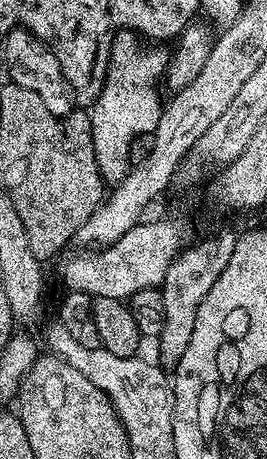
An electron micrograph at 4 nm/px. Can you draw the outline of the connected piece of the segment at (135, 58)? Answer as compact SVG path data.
M121 31L112 38L109 72L89 113L89 122L93 125L95 159L99 163L101 177L107 183L122 181L129 173L131 160L125 145L131 144L144 133L145 136L151 135L159 127L163 97L157 94L156 85L157 80L160 82L166 76L171 53L165 47L149 47L153 49L141 53L140 43L138 34L133 31Z

